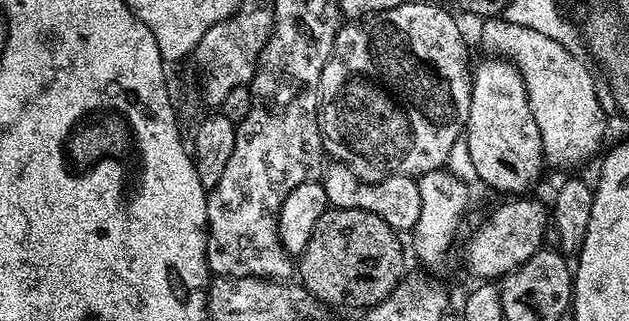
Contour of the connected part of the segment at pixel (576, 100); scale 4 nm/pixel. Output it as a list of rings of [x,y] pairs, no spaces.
[[[503,16],[485,18],[481,22],[480,39],[483,47],[492,55],[510,58],[523,77],[528,93],[528,104],[534,121],[537,122],[539,136],[542,137],[545,162],[549,166],[566,167],[588,158],[600,145],[606,133],[607,110],[601,105],[599,90],[589,69],[577,58],[575,52],[554,41],[552,37],[543,36],[526,26],[508,22]]]

